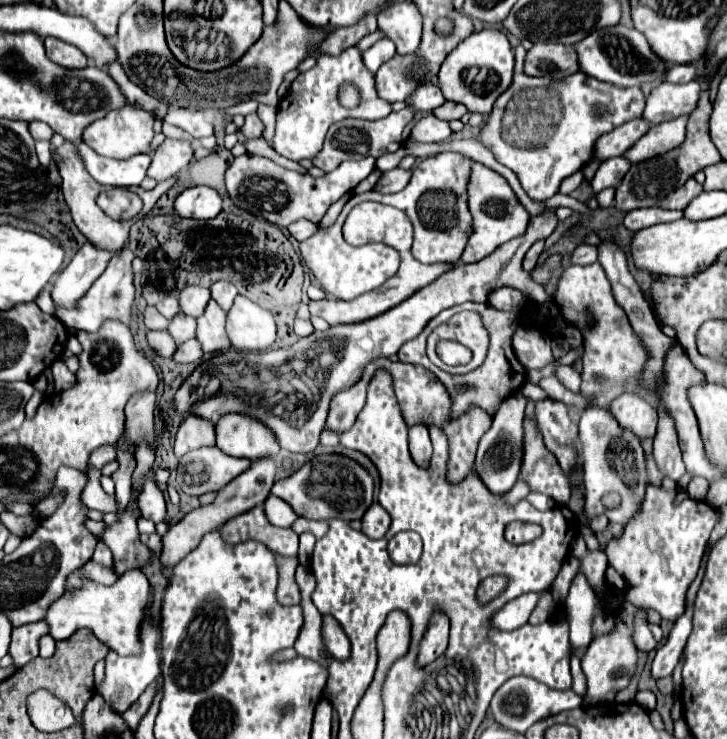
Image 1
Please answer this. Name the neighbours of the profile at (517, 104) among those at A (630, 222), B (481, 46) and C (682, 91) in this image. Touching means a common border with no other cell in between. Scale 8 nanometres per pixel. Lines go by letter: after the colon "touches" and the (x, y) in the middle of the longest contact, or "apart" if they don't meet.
A: apart
B: touches (500, 95)
C: touches (644, 107)

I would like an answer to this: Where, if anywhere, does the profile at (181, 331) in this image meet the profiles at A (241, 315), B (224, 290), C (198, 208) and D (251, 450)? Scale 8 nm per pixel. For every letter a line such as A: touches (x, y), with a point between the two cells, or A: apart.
A: apart
B: apart
C: apart
D: apart

